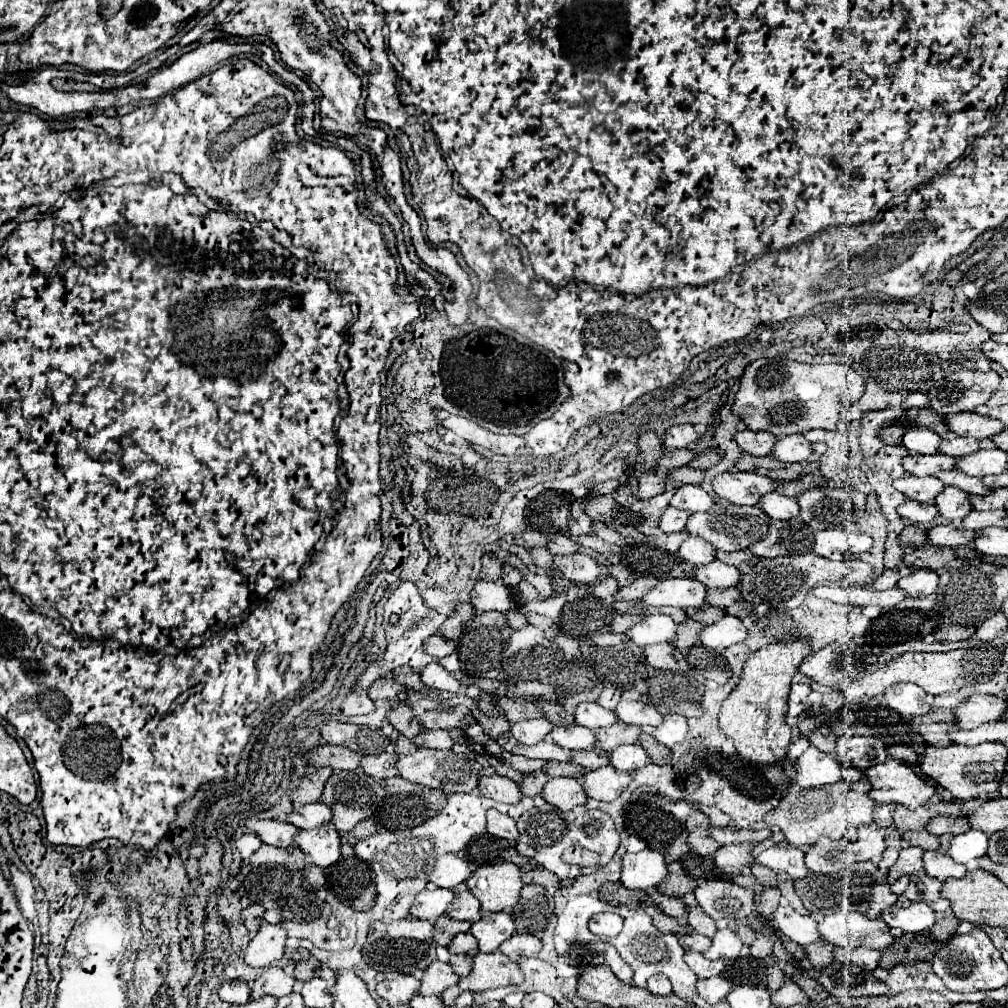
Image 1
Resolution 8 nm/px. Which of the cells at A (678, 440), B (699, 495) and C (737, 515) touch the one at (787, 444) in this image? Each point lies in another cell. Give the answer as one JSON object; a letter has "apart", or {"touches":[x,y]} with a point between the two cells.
{"A":"apart","B":"apart","C":"apart"}

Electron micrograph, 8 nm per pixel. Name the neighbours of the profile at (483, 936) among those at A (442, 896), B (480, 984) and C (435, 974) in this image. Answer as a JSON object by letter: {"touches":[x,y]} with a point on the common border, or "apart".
{"A":"apart","B":{"touches":[488,953]},"C":"apart"}

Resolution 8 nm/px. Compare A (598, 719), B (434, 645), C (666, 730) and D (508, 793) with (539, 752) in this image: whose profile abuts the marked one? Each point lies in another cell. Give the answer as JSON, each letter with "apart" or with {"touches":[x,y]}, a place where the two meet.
{"A":"apart","B":"apart","C":"apart","D":"apart"}

